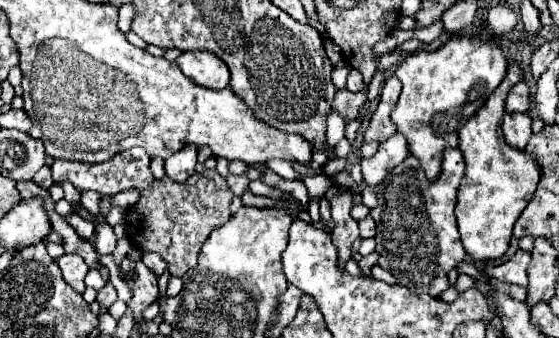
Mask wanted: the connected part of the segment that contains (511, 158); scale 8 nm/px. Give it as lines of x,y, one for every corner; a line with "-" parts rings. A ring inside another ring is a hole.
514,62
508,66
508,74
502,84
486,100
486,106
482,106
482,110
478,110
478,114
474,114
474,118
470,118
460,130
460,150
466,162
466,174
458,188
456,218
464,250
474,260
494,260
508,250
514,222
532,200
540,182
538,162
528,152
508,146
500,130
506,94
514,82
520,80
522,70

